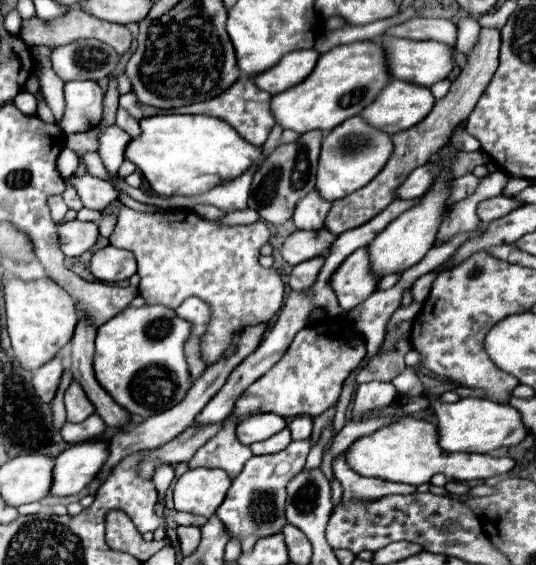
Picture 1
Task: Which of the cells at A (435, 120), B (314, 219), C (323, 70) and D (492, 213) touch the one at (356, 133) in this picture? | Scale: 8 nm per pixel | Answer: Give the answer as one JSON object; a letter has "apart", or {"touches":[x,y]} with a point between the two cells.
{"A":{"touches":[374,176]},"B":{"touches":[322,196]},"C":{"touches":[342,122]},"D":"apart"}

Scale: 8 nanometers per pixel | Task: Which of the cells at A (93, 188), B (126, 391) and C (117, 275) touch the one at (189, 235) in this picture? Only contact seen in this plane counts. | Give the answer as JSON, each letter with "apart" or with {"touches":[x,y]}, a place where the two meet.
{"A":{"touches":[109,205]},"B":{"touches":[160,304]},"C":{"touches":[128,251]}}

